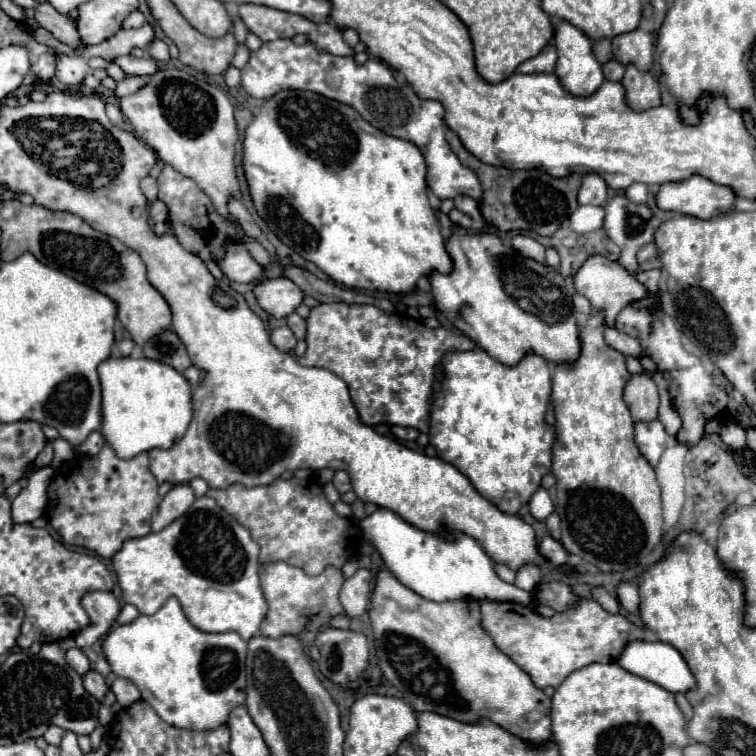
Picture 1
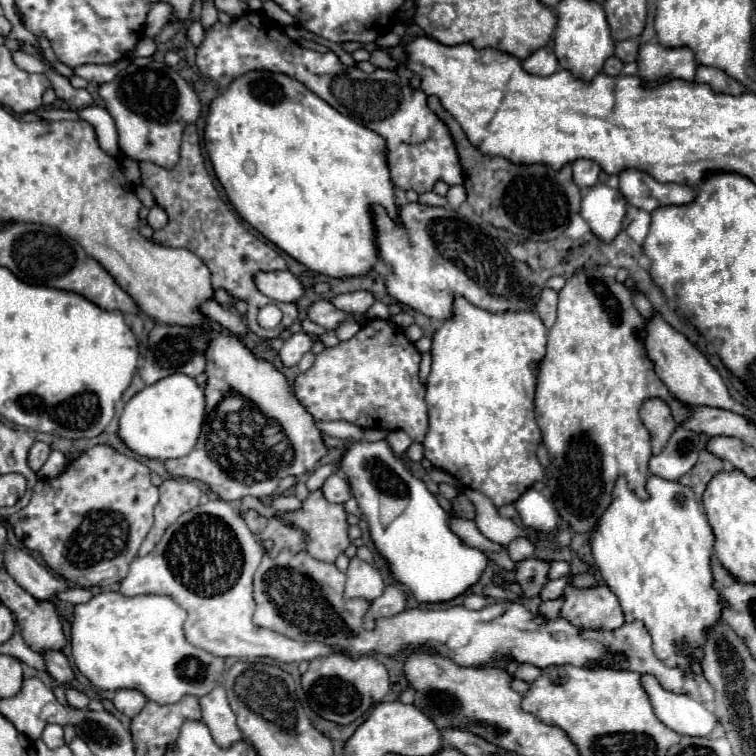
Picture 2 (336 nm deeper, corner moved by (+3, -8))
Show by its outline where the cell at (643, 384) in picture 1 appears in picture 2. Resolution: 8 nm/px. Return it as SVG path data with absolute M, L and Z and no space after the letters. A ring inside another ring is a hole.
M650 398L650 400L646 400L646 404L642 404L640 418L650 432L652 454L660 454L664 450L668 438L672 436L672 432L678 426L676 420L672 418L668 404L660 398Z

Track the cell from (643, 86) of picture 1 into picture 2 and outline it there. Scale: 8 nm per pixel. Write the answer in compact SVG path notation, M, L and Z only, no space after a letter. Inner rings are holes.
M646 42L640 46L638 66L638 76L648 80L650 84L658 84L666 78L682 78L692 82L698 62L688 46L664 48L658 42Z

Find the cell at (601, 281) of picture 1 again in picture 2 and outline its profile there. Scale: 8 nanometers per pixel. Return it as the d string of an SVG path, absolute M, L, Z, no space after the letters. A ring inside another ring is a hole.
M656 314L646 324L646 352L648 352L650 360L654 362L654 368L660 376L660 380L668 386L670 394L674 398L678 398L680 402L692 404L692 406L722 408L722 410L728 410L728 412L734 412L734 414L740 414L740 416L752 420L752 412L730 396L724 380L714 370L714 366L706 360L706 356L698 348L694 348L684 334L680 334L670 324L666 324L660 314Z

